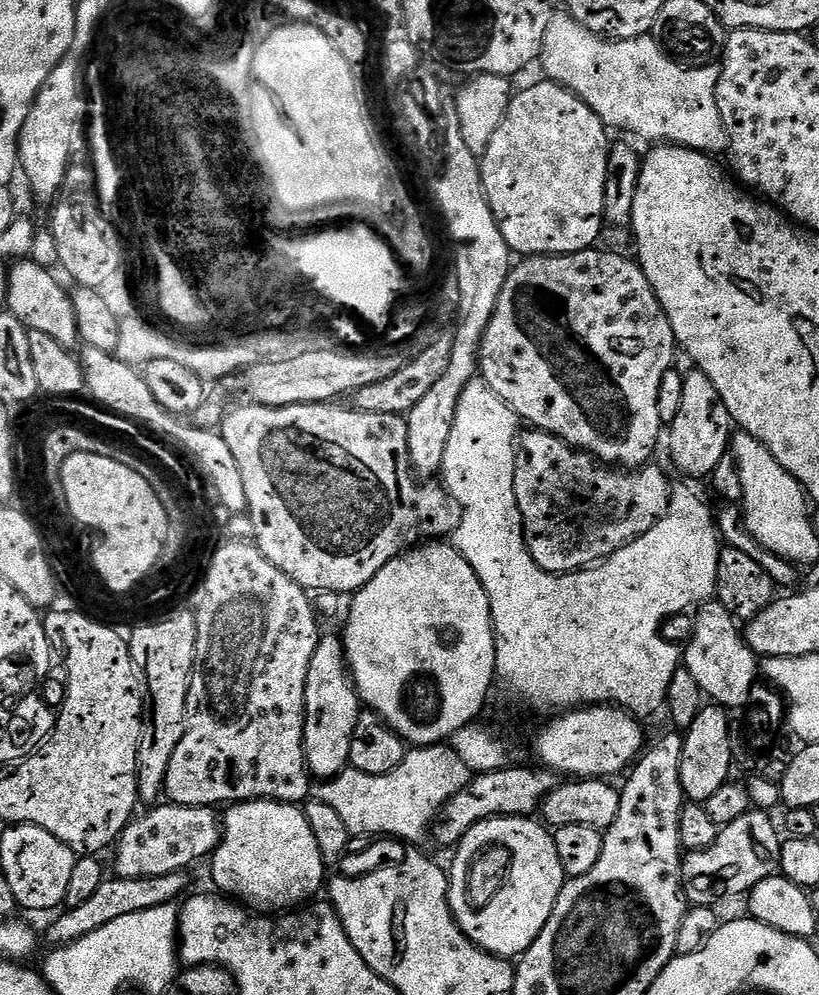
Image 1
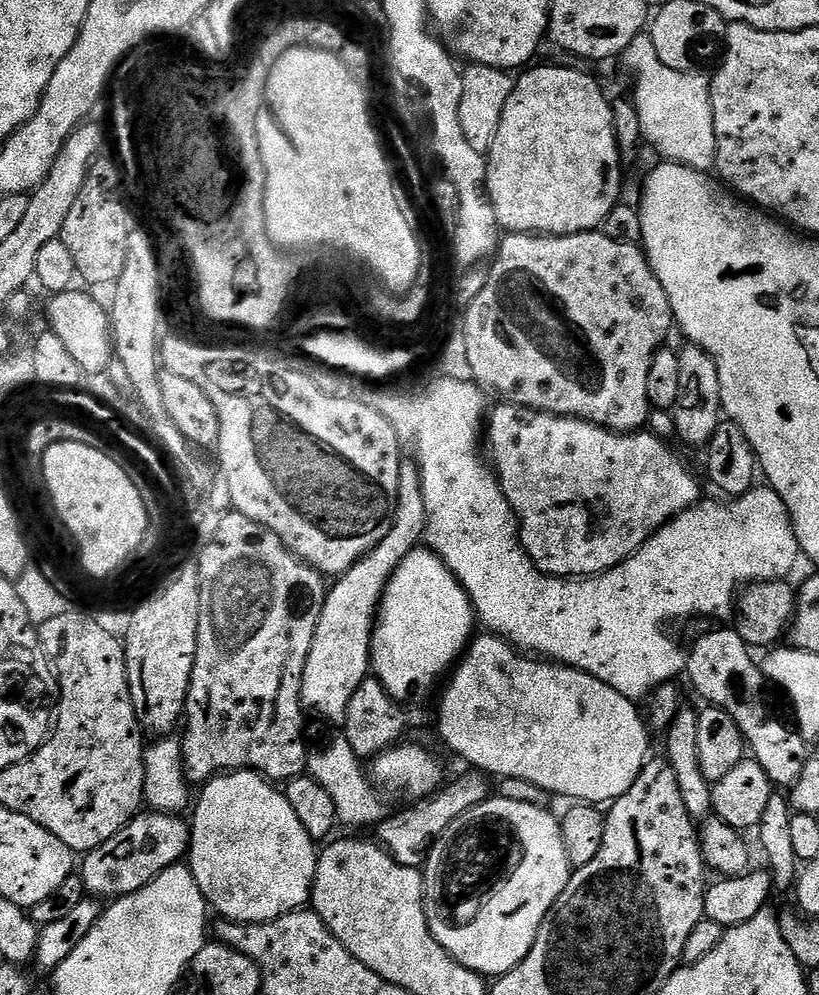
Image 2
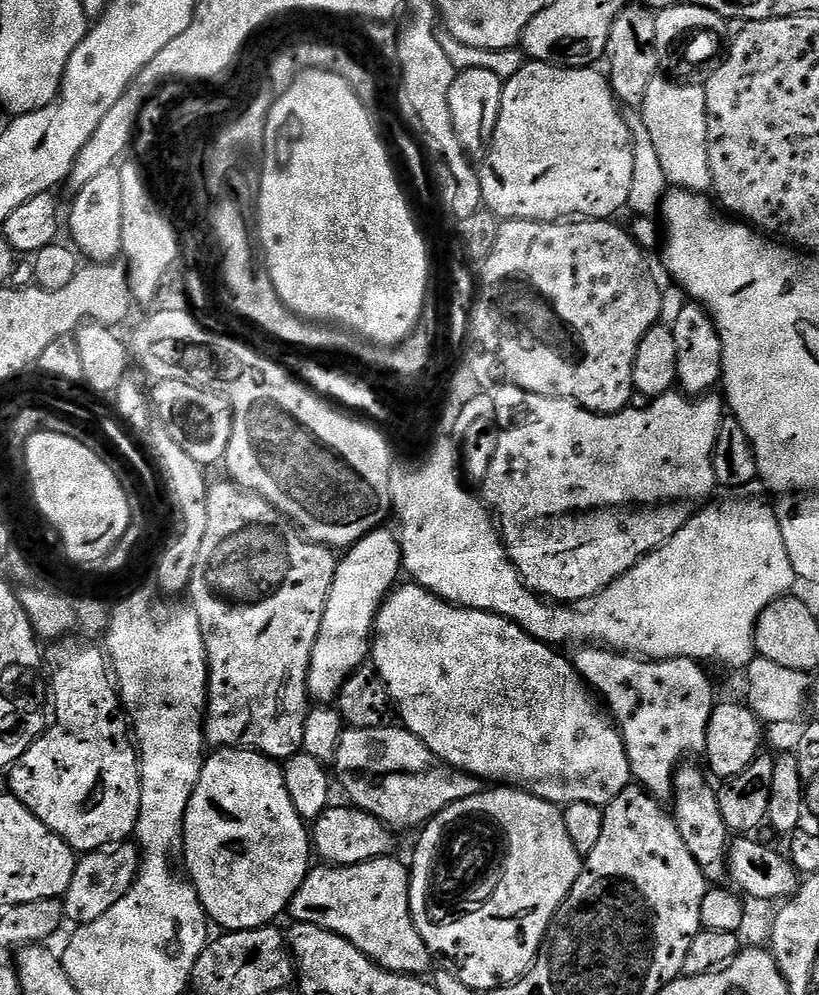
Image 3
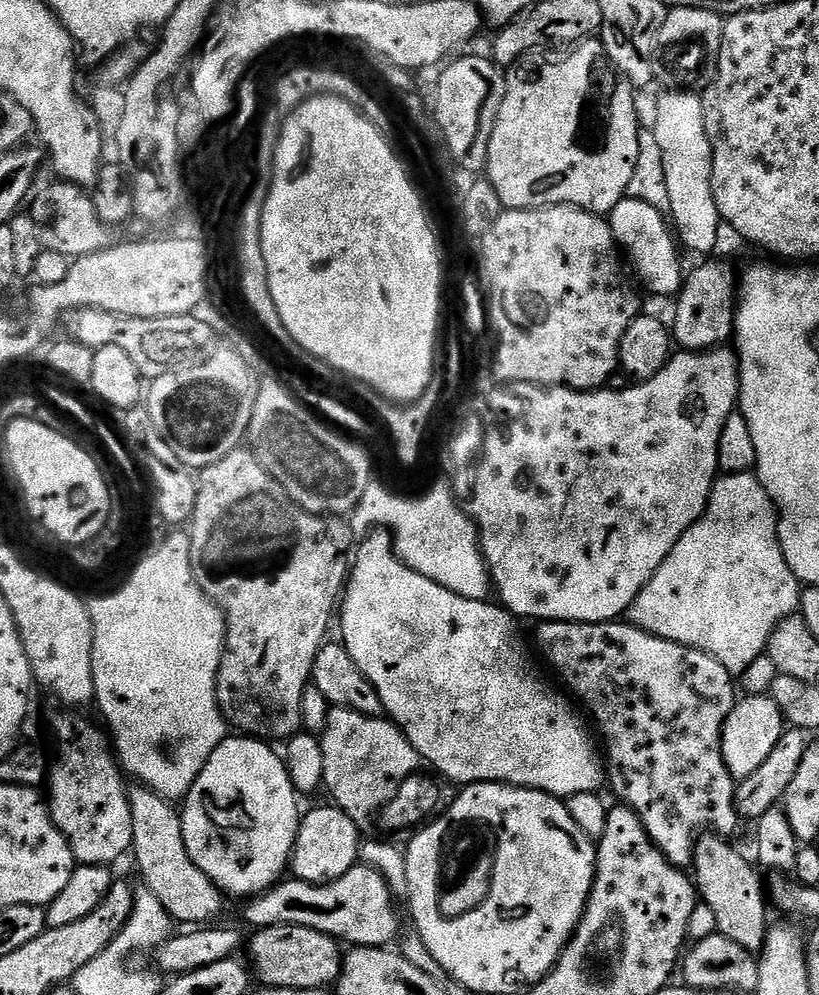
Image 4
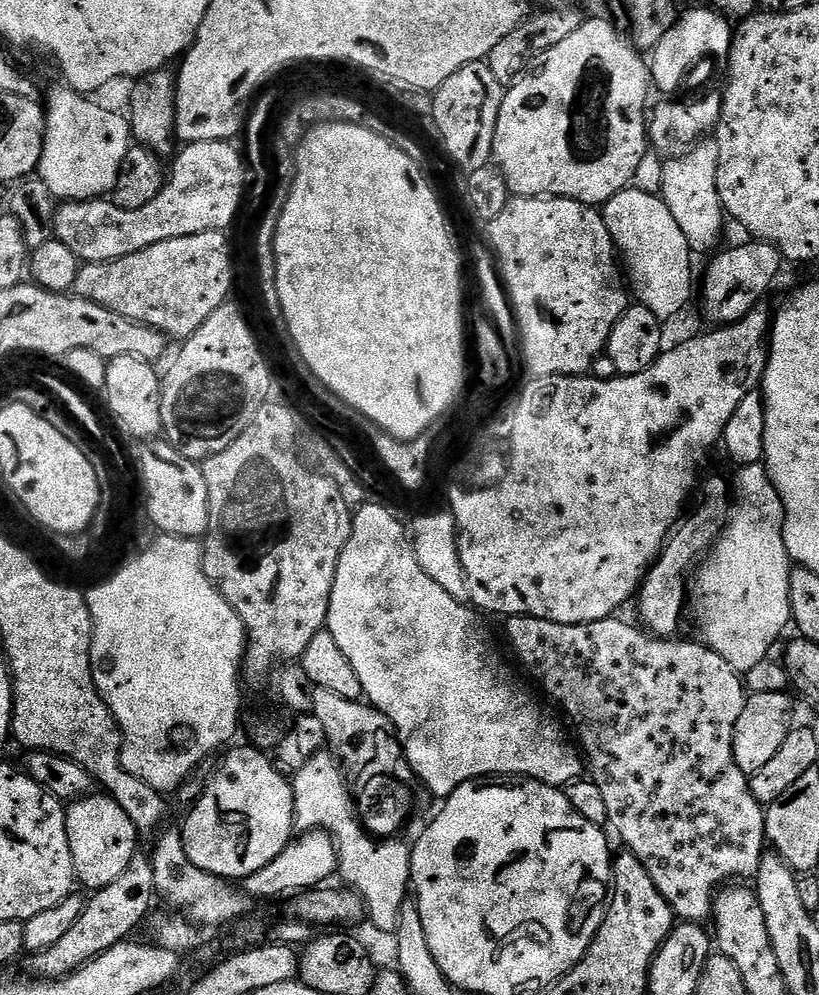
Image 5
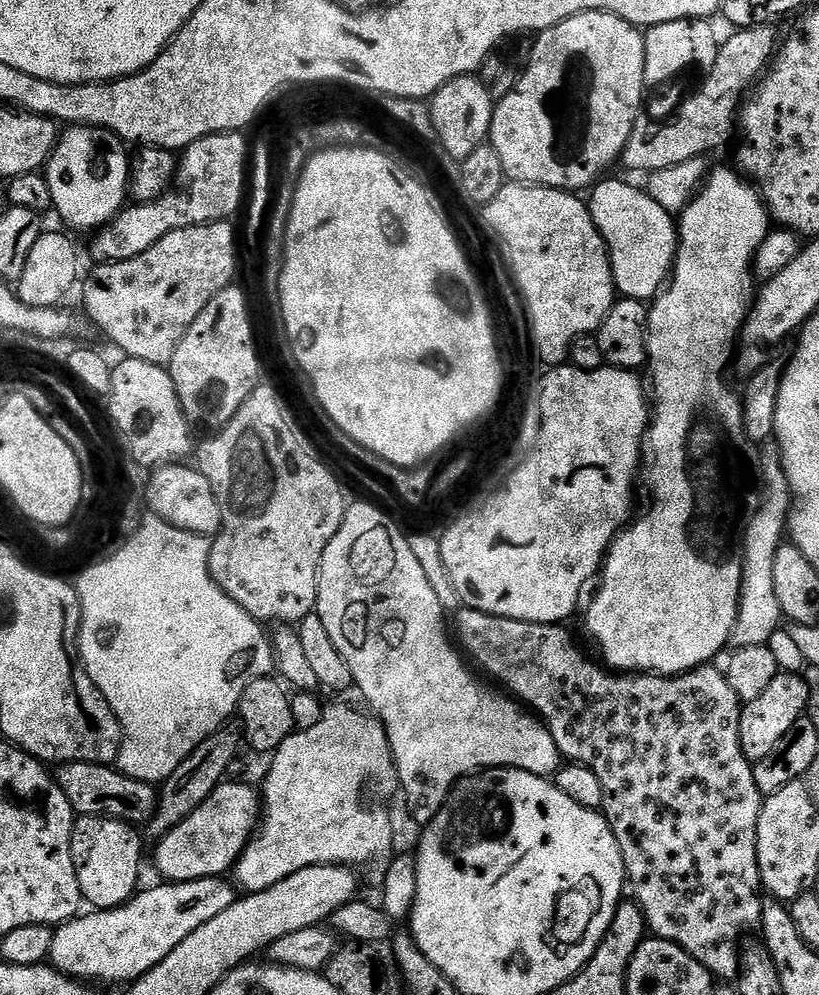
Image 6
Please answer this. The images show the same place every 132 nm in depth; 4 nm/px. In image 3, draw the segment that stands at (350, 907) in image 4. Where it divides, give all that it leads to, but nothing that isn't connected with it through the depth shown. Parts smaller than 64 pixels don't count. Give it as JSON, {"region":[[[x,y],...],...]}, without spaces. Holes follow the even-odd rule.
{"region":[[[380,856],[376,860],[367,860],[361,864],[319,867],[313,867],[302,886],[298,886],[298,894],[294,894],[294,898],[288,903],[287,915],[293,916],[291,919],[297,924],[313,924],[346,938],[354,946],[358,946],[362,954],[366,954],[379,968],[385,968],[387,972],[423,977],[424,971],[434,960],[422,934],[412,921],[408,893],[409,869],[405,865],[403,868],[392,856]]]}

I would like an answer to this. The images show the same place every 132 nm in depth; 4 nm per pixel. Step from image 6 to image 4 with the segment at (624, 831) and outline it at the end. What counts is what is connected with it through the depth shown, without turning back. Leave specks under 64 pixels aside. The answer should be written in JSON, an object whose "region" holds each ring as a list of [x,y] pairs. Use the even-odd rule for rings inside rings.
{"region":[[[550,620],[539,625],[540,628],[536,632],[536,644],[540,647],[540,652],[542,655],[548,659],[548,664],[550,667],[553,668],[554,671],[557,672],[558,675],[564,679],[563,687],[567,689],[569,693],[577,701],[578,699],[581,700],[582,703],[588,707],[588,712],[592,715],[592,720],[596,723],[595,731],[598,733],[600,731],[600,736],[604,739],[604,748],[608,751],[608,760],[606,756],[606,784],[607,787],[610,789],[612,787],[612,792],[614,795],[617,796],[619,803],[623,805],[623,807],[628,808],[631,810],[634,815],[639,818],[642,822],[642,826],[646,830],[646,834],[652,839],[652,841],[656,844],[656,848],[671,862],[675,868],[679,868],[681,870],[688,870],[691,869],[692,866],[692,855],[694,854],[694,850],[696,849],[696,841],[700,839],[701,836],[712,833],[718,836],[723,836],[725,838],[732,838],[732,835],[736,832],[736,827],[742,824],[741,818],[736,812],[736,786],[737,781],[733,780],[732,775],[730,774],[730,770],[726,770],[726,762],[722,758],[722,730],[724,729],[724,723],[726,722],[726,718],[730,714],[730,710],[737,702],[738,699],[738,684],[737,681],[734,679],[733,673],[730,673],[726,670],[726,666],[722,666],[722,662],[718,662],[714,658],[710,658],[710,654],[706,654],[702,650],[694,650],[690,646],[682,646],[678,642],[670,642],[666,638],[658,638],[654,634],[650,634],[646,630],[642,630],[641,628],[637,628],[635,624],[631,622],[609,622],[606,624],[571,624],[570,622],[562,622],[561,620]]]}

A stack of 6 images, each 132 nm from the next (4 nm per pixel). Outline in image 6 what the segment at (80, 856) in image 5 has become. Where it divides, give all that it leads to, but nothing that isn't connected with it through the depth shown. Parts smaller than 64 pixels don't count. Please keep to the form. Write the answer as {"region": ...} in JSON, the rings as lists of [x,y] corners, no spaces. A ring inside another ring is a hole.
{"region":[[[82,816],[72,826],[72,857],[81,897],[93,909],[121,908],[138,891],[144,848],[135,827],[108,816]]]}

